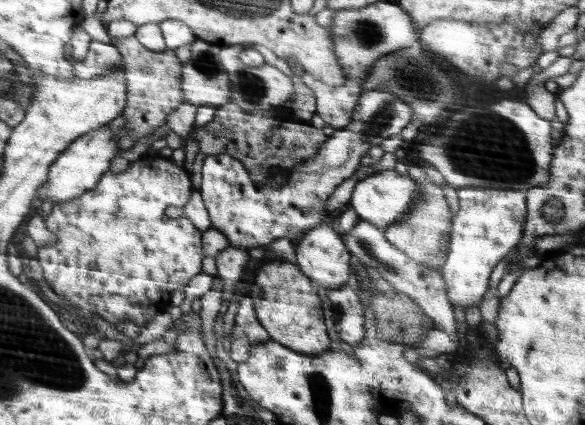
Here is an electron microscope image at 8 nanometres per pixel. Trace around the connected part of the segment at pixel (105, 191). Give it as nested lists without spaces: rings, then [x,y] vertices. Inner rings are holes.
[[[167,152],[158,157],[143,156],[132,162],[125,172],[107,172],[97,188],[73,201],[57,204],[52,213],[44,217],[47,227],[57,235],[55,243],[39,246],[39,261],[43,264],[45,279],[59,297],[69,299],[77,307],[77,313],[91,327],[95,327],[95,314],[115,327],[127,321],[142,327],[161,311],[167,311],[175,291],[185,290],[195,276],[204,273],[203,230],[189,217],[167,217],[169,207],[189,205],[197,189],[191,174]]]

